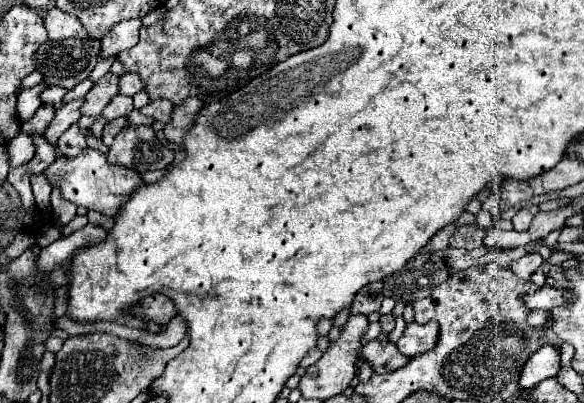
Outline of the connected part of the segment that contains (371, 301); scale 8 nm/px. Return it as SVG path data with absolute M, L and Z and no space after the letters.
M376 281L376 283L370 283L366 285L362 291L358 291L352 307L350 307L350 313L364 313L364 315L370 315L372 311L378 311L380 305L382 305L382 281Z

